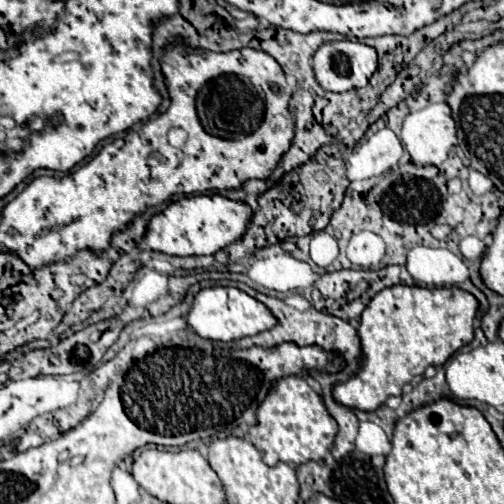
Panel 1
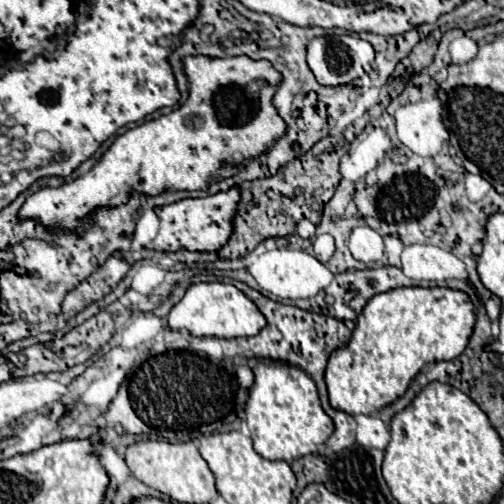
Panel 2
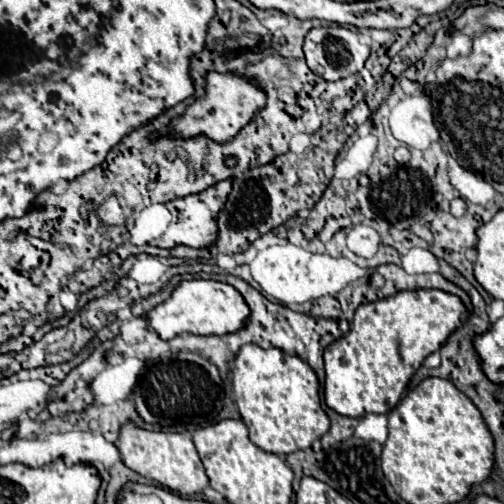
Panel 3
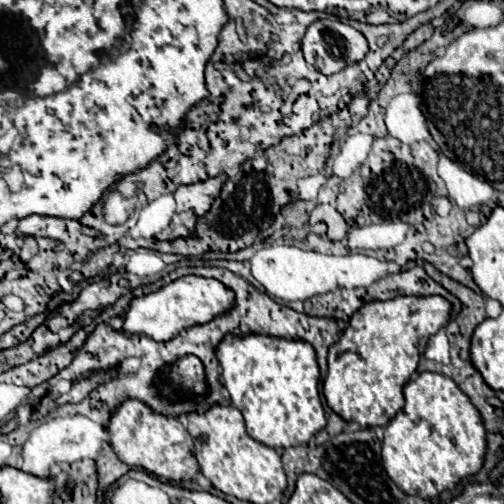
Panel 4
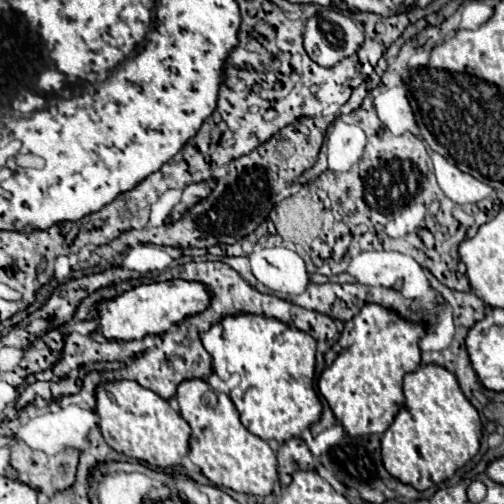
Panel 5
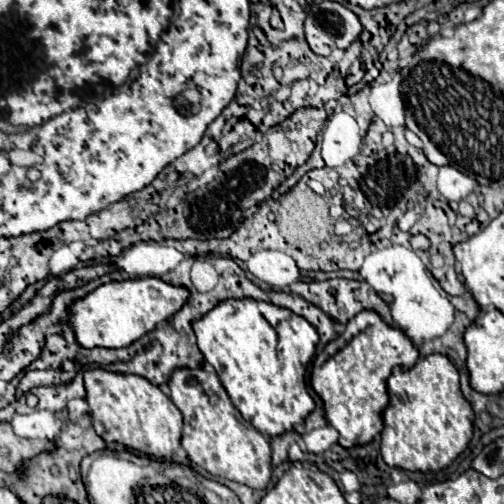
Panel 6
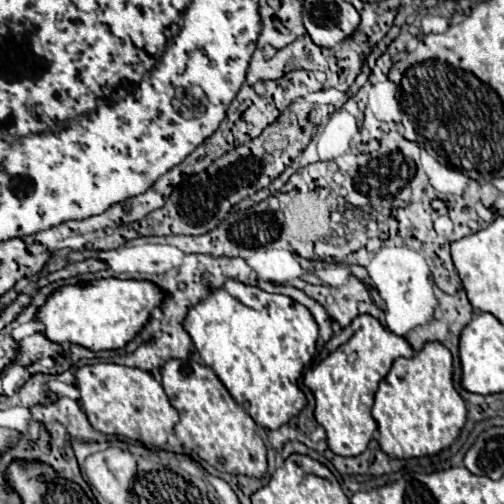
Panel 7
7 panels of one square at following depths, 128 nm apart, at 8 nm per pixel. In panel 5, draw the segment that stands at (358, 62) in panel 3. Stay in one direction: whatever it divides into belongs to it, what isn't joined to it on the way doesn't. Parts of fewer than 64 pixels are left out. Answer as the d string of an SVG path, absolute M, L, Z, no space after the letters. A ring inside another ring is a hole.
M322 8L306 22L304 48L306 54L320 66L332 68L340 60L358 52L364 42L362 28L344 14Z

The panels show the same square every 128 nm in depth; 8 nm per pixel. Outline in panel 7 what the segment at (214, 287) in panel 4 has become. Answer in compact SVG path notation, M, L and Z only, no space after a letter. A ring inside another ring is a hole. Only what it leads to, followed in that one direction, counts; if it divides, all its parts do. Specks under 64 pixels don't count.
M94 280L92 284L64 286L56 290L38 312L44 334L52 342L80 344L92 352L124 348L148 322L150 312L160 306L164 292L152 282L140 280Z

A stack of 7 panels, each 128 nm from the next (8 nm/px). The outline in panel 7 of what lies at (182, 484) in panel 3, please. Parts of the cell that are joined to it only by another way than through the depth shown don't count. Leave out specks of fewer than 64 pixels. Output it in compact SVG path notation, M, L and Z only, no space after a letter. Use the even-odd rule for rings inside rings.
M92 364L82 366L76 372L76 386L82 394L80 404L94 430L102 434L116 434L122 438L138 440L146 448L160 448L166 444L168 434L178 424L178 412L168 402L162 384L140 368L128 368L118 364Z

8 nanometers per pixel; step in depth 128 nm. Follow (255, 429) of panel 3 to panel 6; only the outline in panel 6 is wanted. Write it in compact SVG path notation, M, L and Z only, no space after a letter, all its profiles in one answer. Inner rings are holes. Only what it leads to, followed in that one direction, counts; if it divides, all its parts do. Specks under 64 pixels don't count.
M244 298L220 302L204 318L194 322L194 332L198 338L200 352L204 354L206 362L214 366L230 400L240 410L242 418L250 422L262 436L274 438L288 430L294 430L294 426L302 424L306 416L314 412L316 404L306 388L306 368L314 358L318 332L310 322L274 304Z

